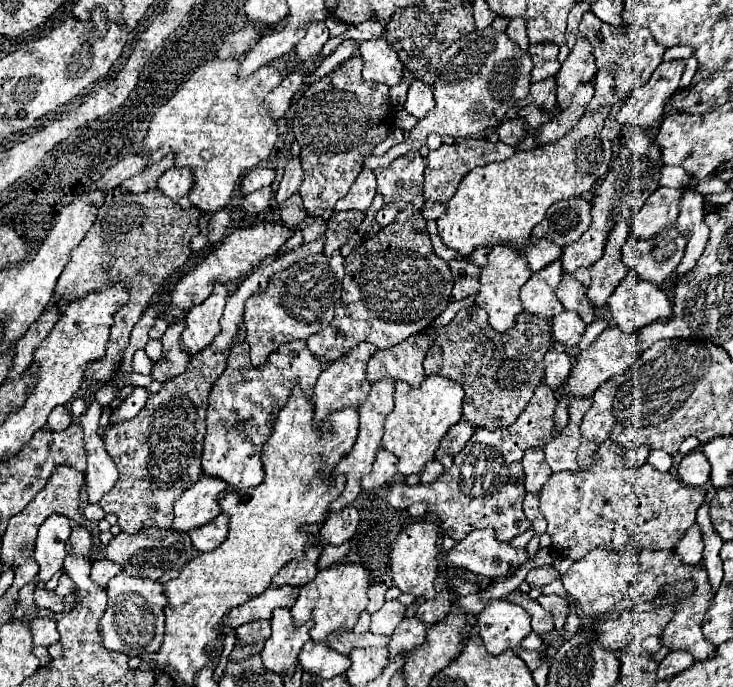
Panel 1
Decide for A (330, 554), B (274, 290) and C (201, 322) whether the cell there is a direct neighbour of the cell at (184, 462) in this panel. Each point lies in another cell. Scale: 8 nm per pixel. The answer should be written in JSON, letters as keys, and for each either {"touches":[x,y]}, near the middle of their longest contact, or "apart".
{"A":"apart","B":{"touches":[269,280]},"C":{"touches":[218,333]}}

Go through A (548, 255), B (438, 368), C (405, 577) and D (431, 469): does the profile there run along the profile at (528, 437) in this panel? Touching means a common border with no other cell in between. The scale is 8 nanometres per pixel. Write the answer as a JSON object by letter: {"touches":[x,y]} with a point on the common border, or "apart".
{"A":"apart","B":{"touches":[516,417]},"C":{"touches":[437,523]},"D":{"touches":[432,481]}}

